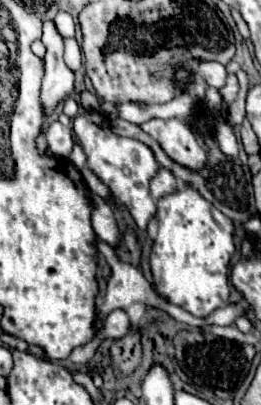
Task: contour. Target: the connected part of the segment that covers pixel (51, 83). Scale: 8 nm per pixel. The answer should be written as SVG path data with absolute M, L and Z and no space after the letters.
M53 21L43 23L43 45L47 47L45 53L45 77L41 89L41 101L47 113L53 113L59 101L63 101L73 91L75 73L63 61L63 37L59 35Z

